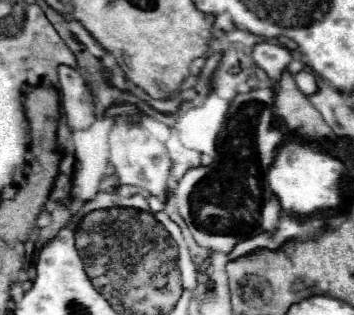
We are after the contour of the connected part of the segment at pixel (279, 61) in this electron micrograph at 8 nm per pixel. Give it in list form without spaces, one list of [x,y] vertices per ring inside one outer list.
[[[262,42],[254,48],[252,52],[254,56],[254,62],[268,74],[270,82],[272,82],[272,90],[276,94],[278,90],[278,80],[282,76],[282,70],[290,64],[292,60],[292,54],[288,48],[284,46],[278,46],[278,44],[268,44],[268,42]]]

